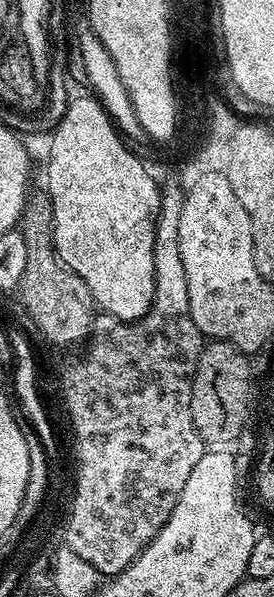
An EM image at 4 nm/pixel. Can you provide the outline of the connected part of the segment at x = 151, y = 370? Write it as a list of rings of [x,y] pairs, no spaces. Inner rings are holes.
[[[172,182],[166,188],[161,189],[162,201],[158,211],[158,221],[156,222],[156,242],[154,243],[154,261],[156,262],[156,286],[154,287],[154,301],[150,309],[138,320],[118,320],[114,316],[98,314],[94,317],[94,324],[90,327],[90,334],[85,341],[84,358],[82,358],[82,368],[78,368],[74,380],[78,384],[70,384],[70,412],[74,412],[74,424],[78,424],[78,451],[81,452],[81,483],[80,492],[77,494],[77,503],[74,503],[73,519],[70,520],[69,539],[70,544],[81,552],[88,560],[92,561],[92,566],[103,577],[113,578],[119,576],[132,561],[138,559],[138,555],[144,551],[154,536],[168,522],[172,510],[182,491],[184,482],[195,468],[196,462],[200,462],[202,444],[198,443],[197,436],[194,435],[194,428],[191,427],[189,414],[189,378],[193,371],[195,356],[199,353],[199,347],[204,343],[204,335],[197,328],[196,322],[192,320],[189,313],[188,279],[185,278],[183,259],[180,256],[180,210],[184,204],[183,189],[177,183]]]

